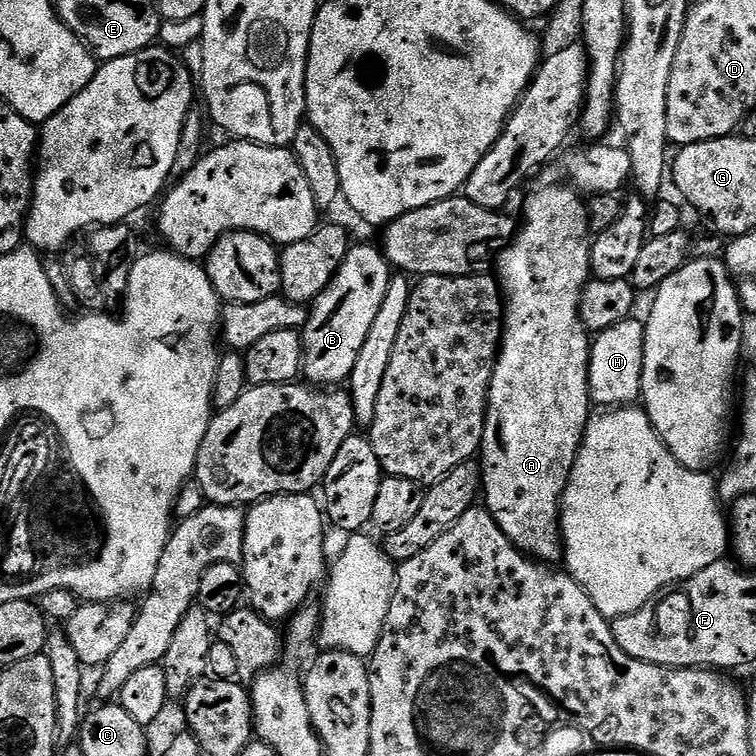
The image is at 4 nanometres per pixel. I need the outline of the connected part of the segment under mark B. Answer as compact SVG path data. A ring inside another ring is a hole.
M353 243L349 247L346 258L340 263L339 270L326 286L326 290L322 290L322 294L312 301L308 320L302 329L304 346L302 376L305 381L316 386L340 386L347 381L349 374L354 370L354 362L358 362L358 350L362 350L362 342L366 342L366 334L370 332L370 326L378 316L382 298L386 298L386 290L393 275L388 259L377 245L375 248L372 244Z

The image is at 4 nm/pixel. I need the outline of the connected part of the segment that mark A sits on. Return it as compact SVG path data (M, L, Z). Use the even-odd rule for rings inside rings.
M564 182L534 189L524 200L524 221L522 219L519 221L516 235L512 237L512 243L502 249L494 261L494 272L498 277L504 305L504 322L500 337L500 351L496 353L496 368L492 371L492 385L488 387L484 437L478 453L478 467L482 473L482 504L488 509L494 522L498 522L502 534L510 538L510 542L516 549L537 562L556 562L561 559L560 506L576 461L576 453L579 452L580 443L584 440L584 428L590 419L590 411L588 412L588 406L590 407L588 387L588 360L591 358L590 333L580 320L580 299L592 276L590 266L592 246L589 240L589 205L580 199L582 199L581 193Z

